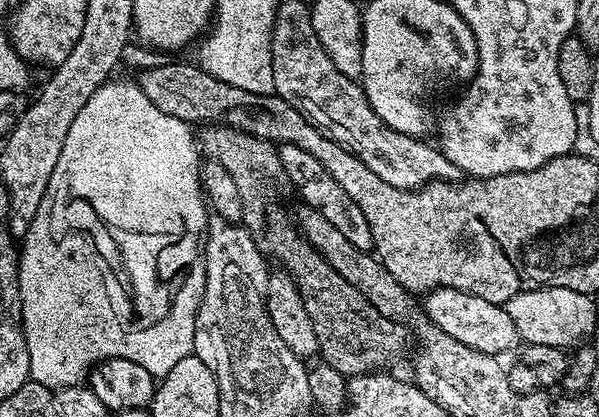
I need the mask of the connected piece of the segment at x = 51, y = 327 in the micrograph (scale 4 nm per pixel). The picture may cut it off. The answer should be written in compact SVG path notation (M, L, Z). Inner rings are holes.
M109 79L105 81L98 91L94 91L94 95L90 95L90 99L86 103L86 107L82 107L82 111L78 111L78 115L74 115L74 123L70 123L70 131L66 131L66 143L62 143L62 155L58 155L58 163L54 167L54 175L50 175L50 183L46 187L46 195L42 195L42 203L38 207L38 215L34 215L34 219L30 223L30 227L26 231L26 235L22 239L22 248L18 253L18 266L20 269L20 310L22 311L22 323L24 324L24 338L26 339L26 351L30 351L30 371L32 372L31 380L42 383L46 388L53 391L57 389L65 389L71 385L81 384L89 376L90 370L99 365L106 359L130 359L134 363L138 363L142 367L146 367L146 371L150 371L153 378L164 378L168 371L176 364L186 359L187 356L193 354L194 347L194 327L196 326L196 316L198 315L198 307L200 300L204 294L204 255L202 246L206 240L208 231L208 219L210 216L209 206L206 204L204 190L200 188L200 166L201 158L195 157L192 153L184 153L184 149L180 145L168 145L168 129L164 125L152 125L152 117L154 118L154 110L150 99L142 90L132 93L132 87L137 83L132 79ZM107 229L112 229L113 237L107 233ZM142 327L158 327L156 329L148 329L145 333L136 333L136 329Z

